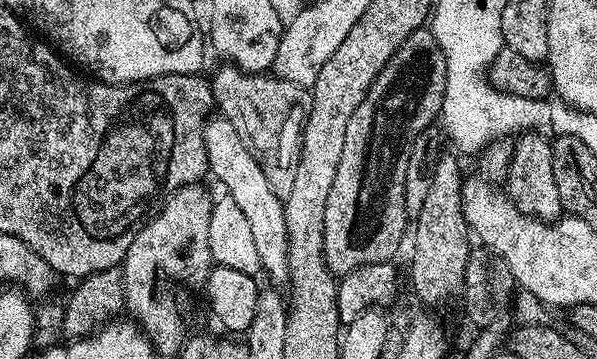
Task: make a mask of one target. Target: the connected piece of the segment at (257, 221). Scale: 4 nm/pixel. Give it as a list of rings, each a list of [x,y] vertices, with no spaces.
[[[215,116],[206,121],[204,142],[211,174],[225,185],[224,193],[233,198],[235,204],[239,204],[241,217],[255,236],[261,270],[269,273],[275,281],[284,283],[289,277],[289,240],[283,199],[271,192],[271,184],[267,184],[267,176],[263,176],[263,168],[259,168],[258,161],[251,156],[235,126],[225,117]]]

